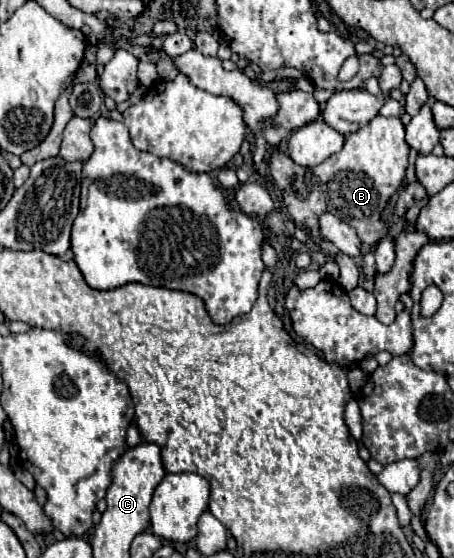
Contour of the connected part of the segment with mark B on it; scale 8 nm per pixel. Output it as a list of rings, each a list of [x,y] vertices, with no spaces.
[[[377,115],[367,127],[351,133],[339,151],[325,163],[315,167],[301,167],[283,151],[275,151],[269,161],[269,171],[275,185],[285,193],[285,205],[295,223],[307,227],[311,237],[327,253],[327,241],[317,231],[317,219],[321,213],[333,213],[347,221],[359,235],[365,247],[375,247],[381,237],[387,235],[389,227],[383,227],[381,213],[389,199],[401,189],[407,171],[409,145],[405,141],[405,127],[399,117]]]

